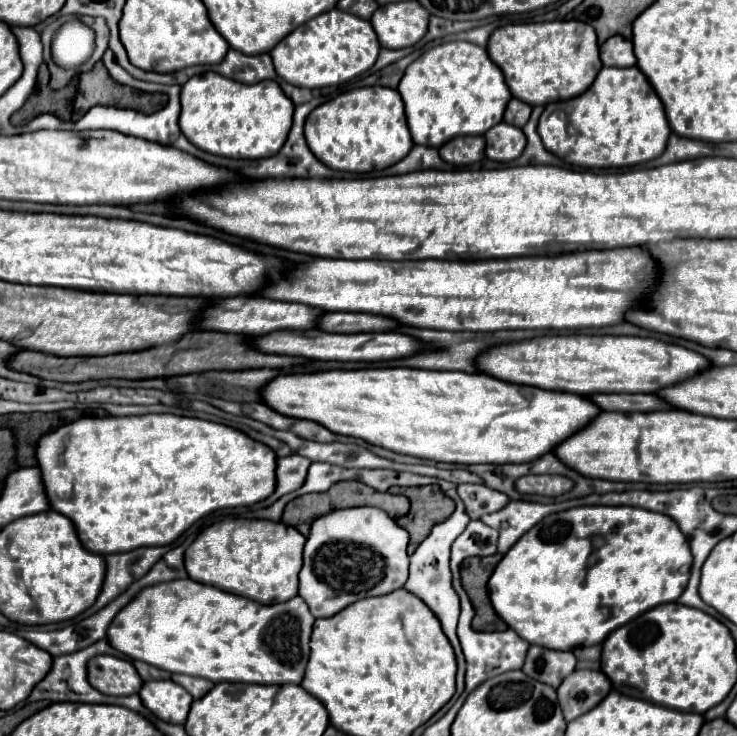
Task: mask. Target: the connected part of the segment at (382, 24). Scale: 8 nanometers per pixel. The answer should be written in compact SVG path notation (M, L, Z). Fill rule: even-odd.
M397 1L381 5L371 17L371 25L385 49L415 45L427 31L429 13L417 1Z

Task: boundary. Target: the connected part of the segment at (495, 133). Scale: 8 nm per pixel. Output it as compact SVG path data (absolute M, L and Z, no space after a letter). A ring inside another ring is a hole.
M499 123L485 133L487 157L499 163L509 163L517 159L525 149L525 135L519 127L509 123Z

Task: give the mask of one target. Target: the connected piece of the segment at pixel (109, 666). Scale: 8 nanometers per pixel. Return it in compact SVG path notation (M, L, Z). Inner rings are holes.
M97 655L87 665L89 683L105 695L133 695L139 693L143 681L135 667L115 655Z

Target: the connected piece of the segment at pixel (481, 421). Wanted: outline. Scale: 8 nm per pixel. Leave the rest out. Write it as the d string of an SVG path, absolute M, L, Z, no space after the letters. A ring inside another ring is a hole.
M377 367L377 369L333 369L315 373L289 373L269 381L261 391L261 401L273 411L321 423L337 435L363 439L371 445L411 455L419 459L443 463L527 463L557 447L565 437L585 427L597 413L597 405L589 405L585 397L561 391L545 391L499 381L485 373L461 371L425 371L407 367Z

